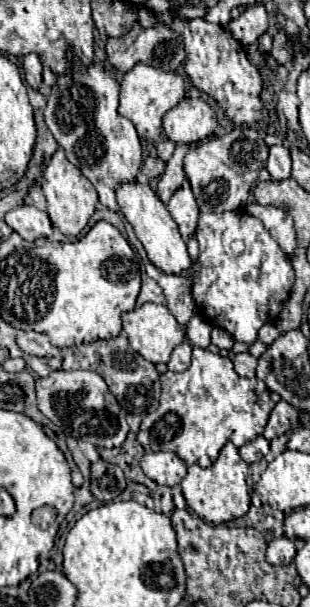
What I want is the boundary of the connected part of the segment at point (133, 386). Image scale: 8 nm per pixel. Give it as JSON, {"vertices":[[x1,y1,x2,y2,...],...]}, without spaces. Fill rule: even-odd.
{"vertices":[[124,332,110,340,96,340,90,344,64,348,62,370,94,370,94,372,98,372,106,380,110,392,116,396,118,404,122,408,126,408,132,418,142,418,150,406,154,406,154,408,158,406,160,374,152,362,144,360,140,354,136,356,136,352,130,348]]}

